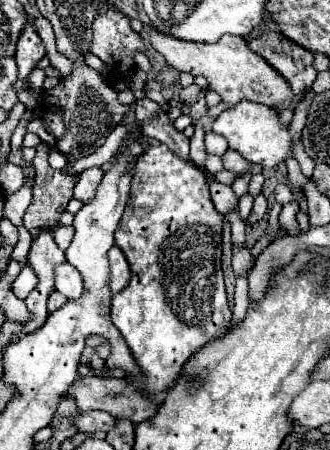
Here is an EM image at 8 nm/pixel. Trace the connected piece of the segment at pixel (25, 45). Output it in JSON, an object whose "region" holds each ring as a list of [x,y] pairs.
{"region":[[[28,16],[26,20],[26,26],[24,26],[24,32],[20,32],[20,40],[16,44],[16,64],[18,64],[18,72],[22,80],[28,78],[30,70],[36,66],[36,62],[44,56],[44,46],[42,46],[42,40],[34,28],[34,18]]]}

